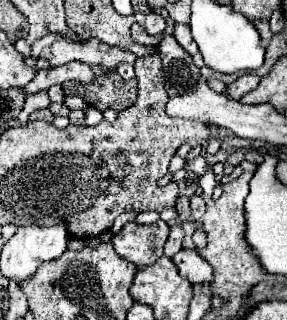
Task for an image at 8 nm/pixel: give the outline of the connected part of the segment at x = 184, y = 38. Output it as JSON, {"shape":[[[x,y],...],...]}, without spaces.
{"shape":[[[176,24],[176,26],[174,26],[174,38],[180,42],[180,46],[182,46],[190,56],[194,56],[194,54],[198,52],[198,46],[196,46],[196,42],[192,40],[190,26],[188,26],[188,24]]]}

